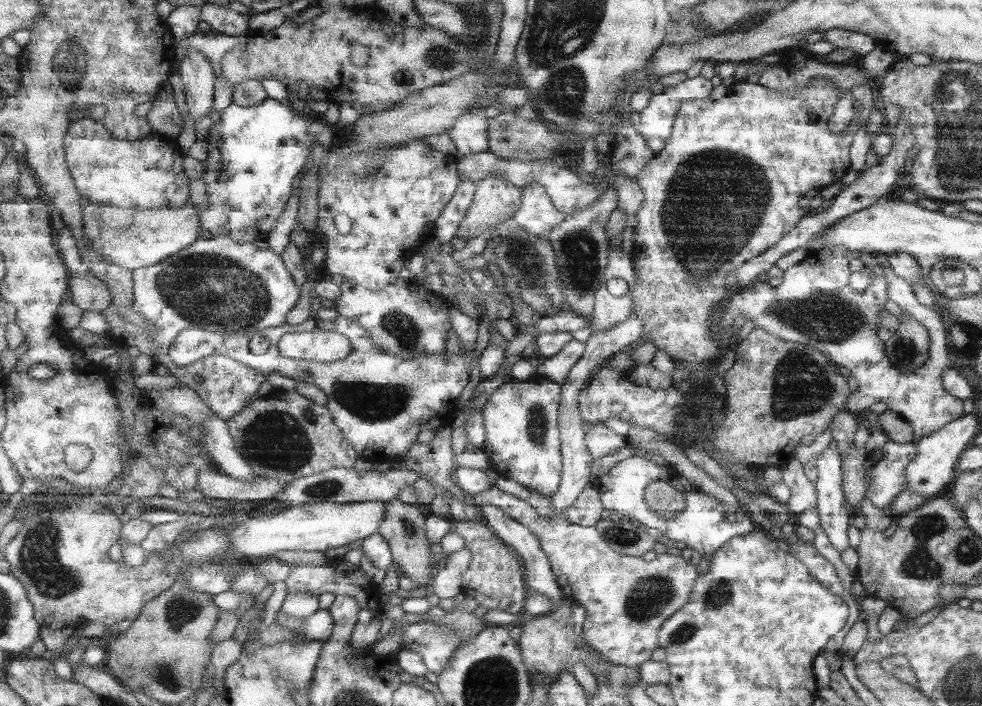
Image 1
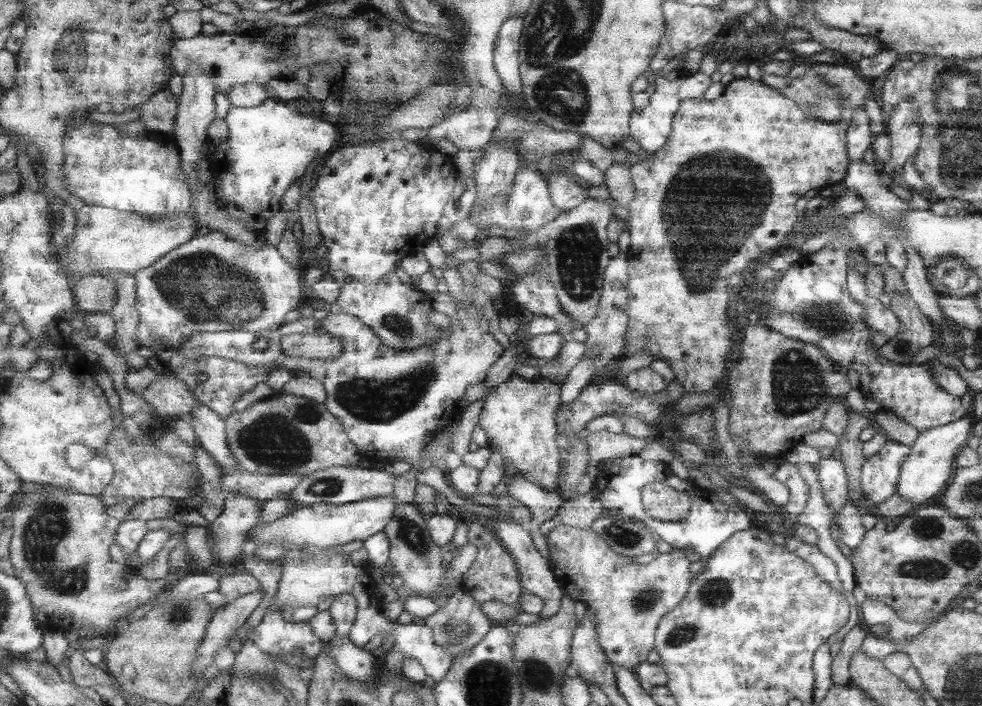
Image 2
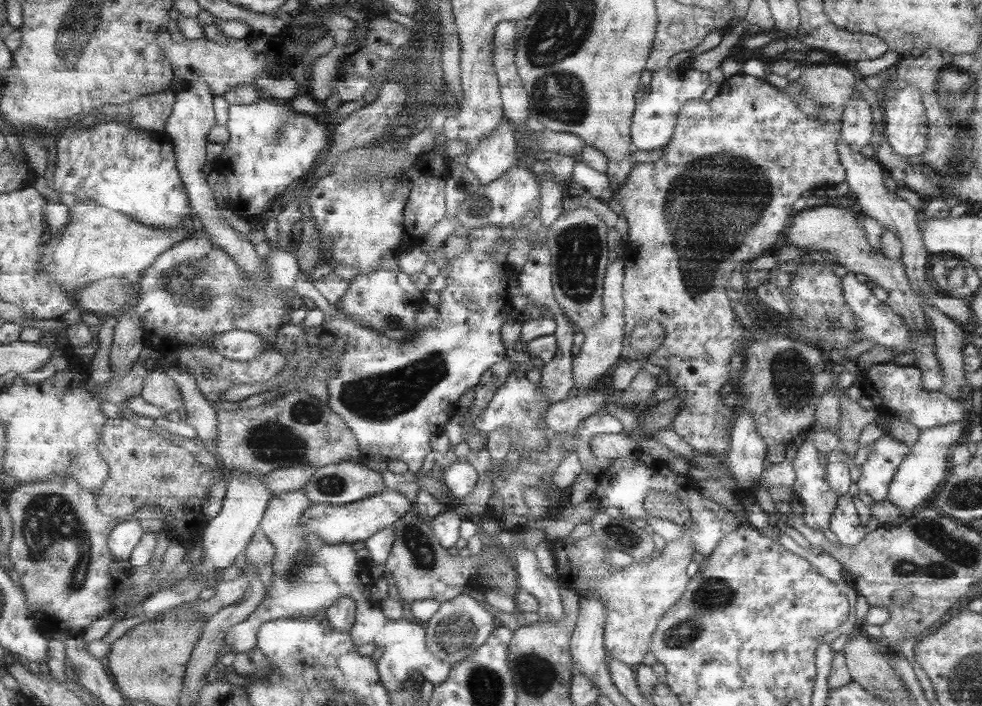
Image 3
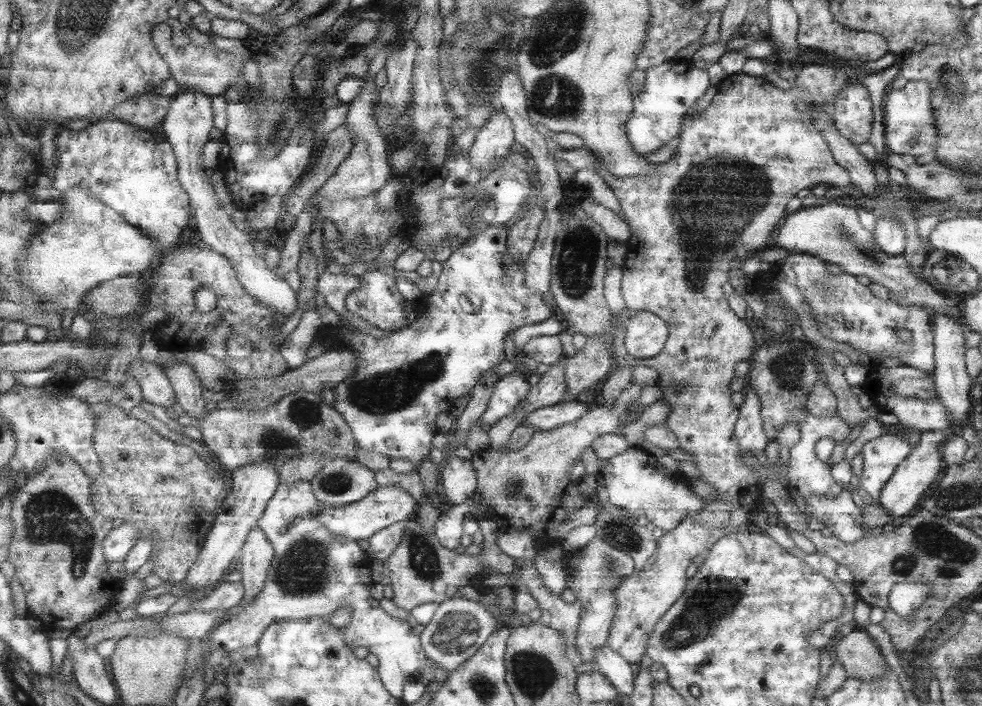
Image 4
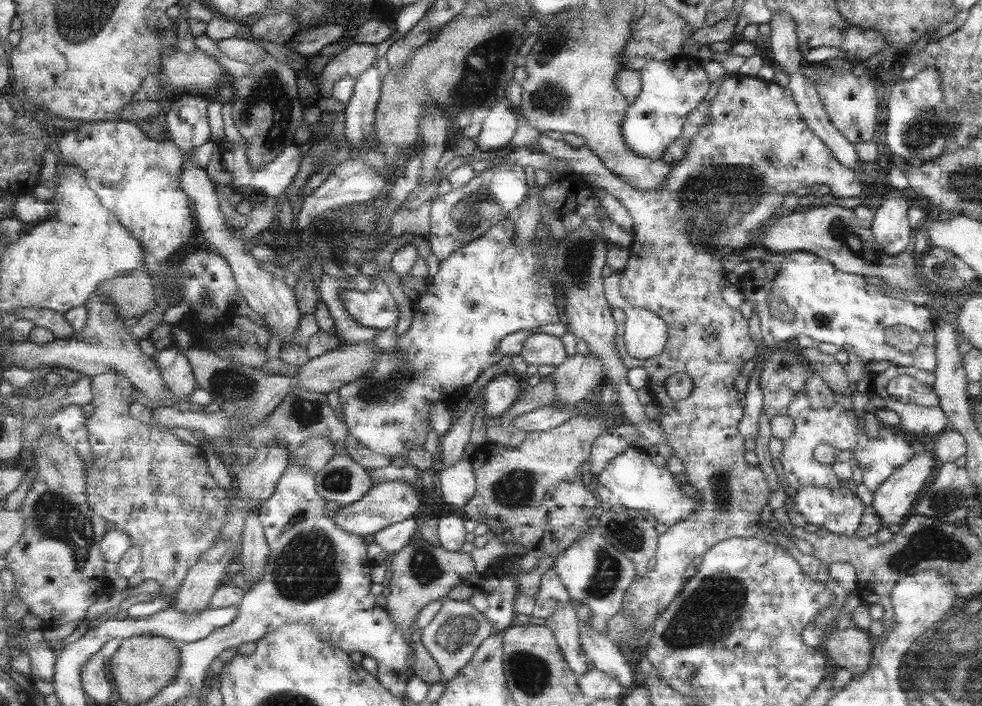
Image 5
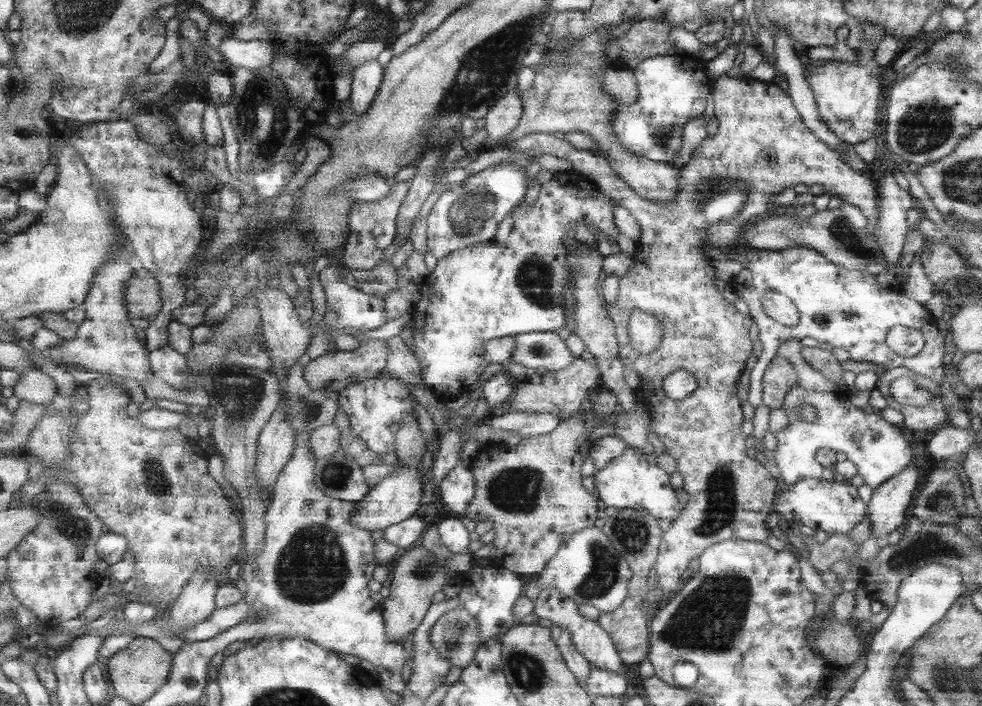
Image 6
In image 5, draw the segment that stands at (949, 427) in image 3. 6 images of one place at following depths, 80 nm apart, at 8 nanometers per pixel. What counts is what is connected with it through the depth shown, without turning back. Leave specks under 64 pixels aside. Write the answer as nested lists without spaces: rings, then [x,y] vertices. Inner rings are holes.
[[[929,446],[921,452],[913,453],[913,456],[899,468],[896,468],[877,488],[873,490],[871,509],[878,515],[880,526],[883,528],[896,529],[904,518],[909,516],[909,508],[913,506],[913,500],[917,500],[916,494],[925,488],[931,476],[935,473],[935,463],[931,457]]]

